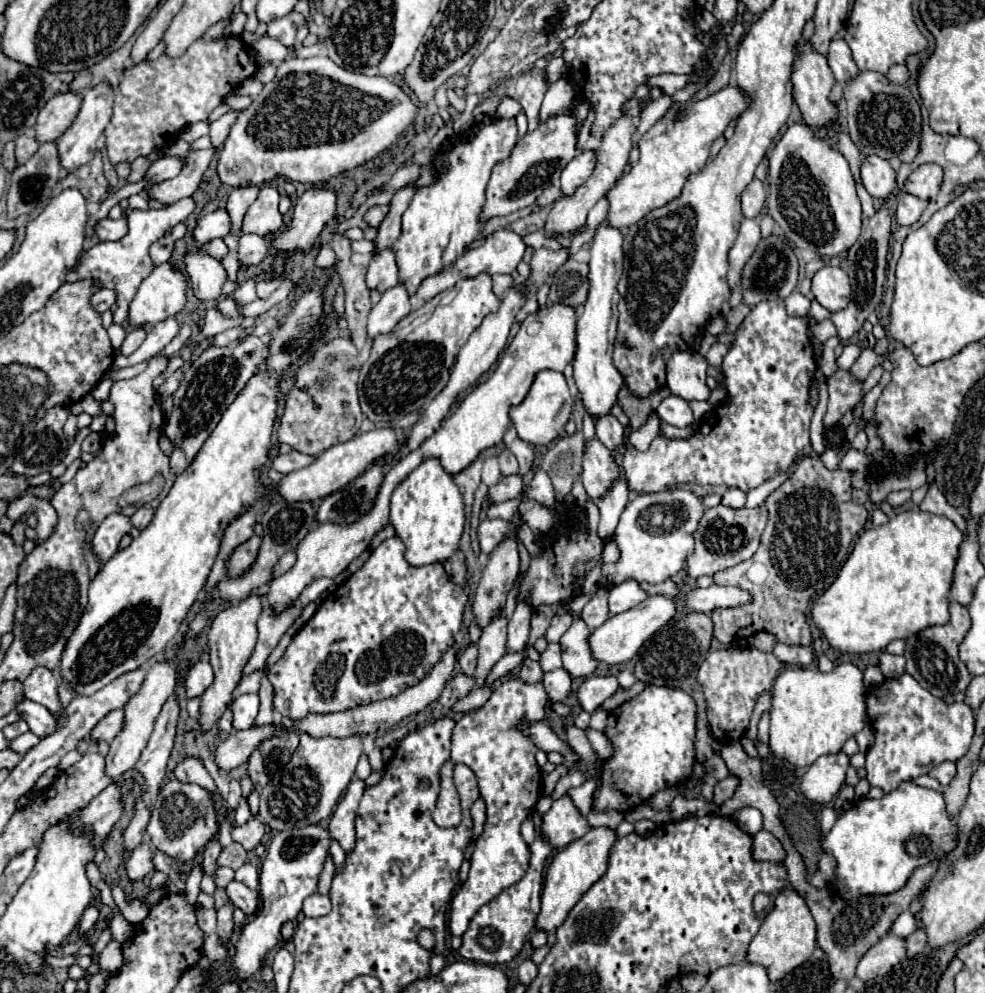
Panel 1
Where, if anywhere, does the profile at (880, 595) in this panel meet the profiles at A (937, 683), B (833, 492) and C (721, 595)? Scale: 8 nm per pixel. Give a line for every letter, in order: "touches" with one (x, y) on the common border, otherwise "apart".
A: touches (935, 624)
B: touches (838, 571)
C: apart

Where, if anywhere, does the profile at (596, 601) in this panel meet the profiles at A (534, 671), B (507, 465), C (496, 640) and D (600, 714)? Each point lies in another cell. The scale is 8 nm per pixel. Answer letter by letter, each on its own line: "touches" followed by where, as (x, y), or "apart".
A: apart
B: apart
C: apart
D: apart

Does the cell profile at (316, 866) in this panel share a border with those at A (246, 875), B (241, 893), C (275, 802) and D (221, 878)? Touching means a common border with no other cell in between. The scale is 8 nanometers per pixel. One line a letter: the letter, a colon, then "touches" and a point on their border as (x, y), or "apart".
A: touches (259, 881)
B: touches (260, 902)
C: touches (296, 827)
D: apart

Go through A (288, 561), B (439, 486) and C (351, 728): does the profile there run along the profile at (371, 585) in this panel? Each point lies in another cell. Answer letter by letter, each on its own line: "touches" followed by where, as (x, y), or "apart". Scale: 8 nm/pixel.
A: apart
B: touches (408, 561)
C: touches (379, 700)

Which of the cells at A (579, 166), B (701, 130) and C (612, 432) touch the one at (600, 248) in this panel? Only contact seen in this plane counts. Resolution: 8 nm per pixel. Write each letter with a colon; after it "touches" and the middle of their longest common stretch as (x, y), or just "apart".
A: apart
B: touches (614, 226)
C: touches (602, 414)

